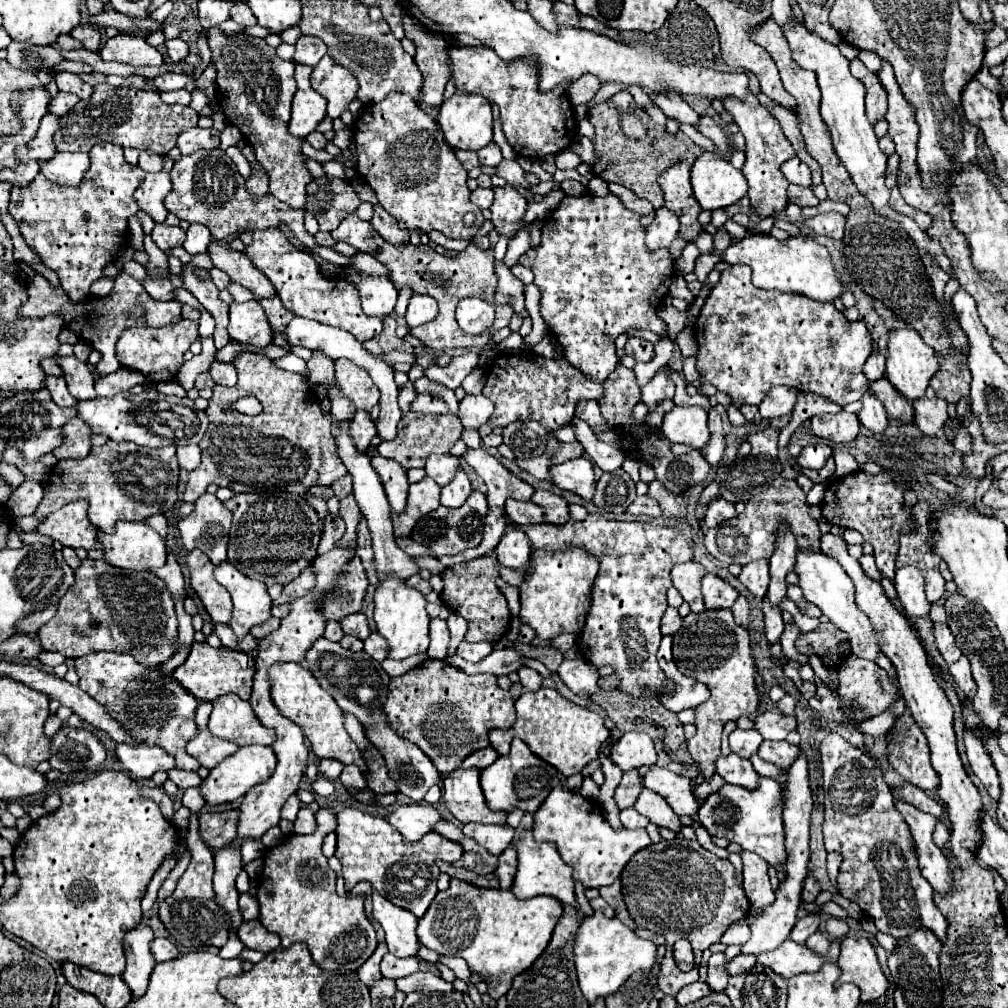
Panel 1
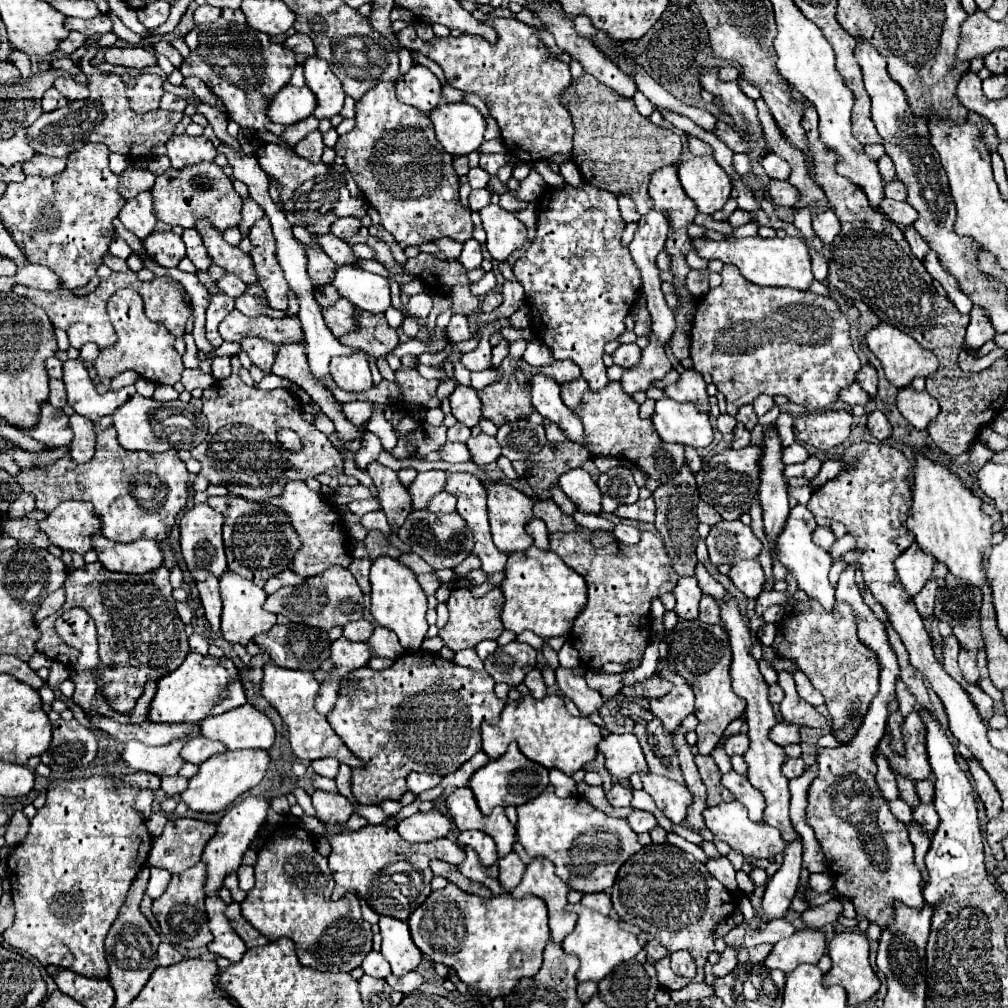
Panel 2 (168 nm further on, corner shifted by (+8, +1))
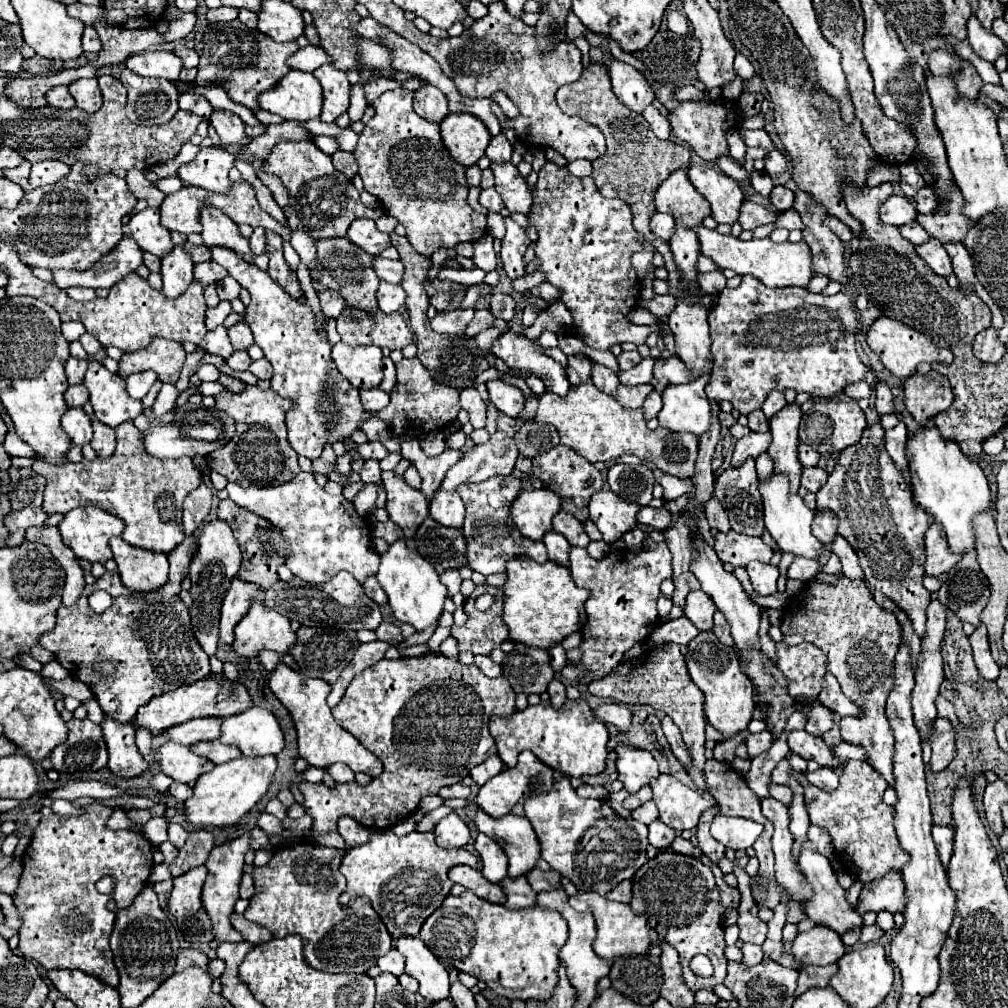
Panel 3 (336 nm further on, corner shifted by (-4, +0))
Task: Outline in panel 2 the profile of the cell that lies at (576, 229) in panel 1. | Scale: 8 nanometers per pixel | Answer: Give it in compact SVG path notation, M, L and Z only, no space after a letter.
M590 184L584 188L566 186L564 190L546 188L540 198L536 238L512 266L514 276L522 282L526 292L526 304L532 312L534 336L552 350L556 360L568 358L578 364L590 390L600 390L610 382L603 362L604 346L606 342L624 334L624 320L636 304L642 288L640 270L632 262L628 248L622 244L624 228L626 224L620 216L620 208L612 192L598 190Z

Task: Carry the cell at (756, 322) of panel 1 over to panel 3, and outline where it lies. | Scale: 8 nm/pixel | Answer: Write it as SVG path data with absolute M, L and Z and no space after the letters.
M744 275L740 287L726 287L720 293L718 305L708 313L708 323L714 367L710 383L706 385L706 395L710 401L730 401L740 415L760 409L766 395L774 389L806 391L812 397L832 397L842 393L846 385L856 383L866 375L866 367L856 353L856 309L852 299L844 293L826 297L814 295L804 287L770 289L758 279Z

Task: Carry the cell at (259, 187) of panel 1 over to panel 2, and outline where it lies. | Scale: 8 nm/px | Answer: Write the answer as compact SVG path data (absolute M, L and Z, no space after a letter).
M244 196L242 198L242 222L240 222L240 232L242 236L248 236L248 230L254 226L256 220L260 220L264 216L264 210L250 198L250 196Z

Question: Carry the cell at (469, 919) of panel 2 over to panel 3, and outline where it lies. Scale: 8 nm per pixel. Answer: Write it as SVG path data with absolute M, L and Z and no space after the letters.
M464 891L460 897L448 895L424 923L420 931L420 939L426 943L426 947L446 965L452 965L454 969L474 975L476 979L484 981L496 995L506 999L548 999L554 993L556 981L558 981L558 951L568 939L568 925L560 913L554 913L550 909L544 909L540 905L510 911L504 905L492 905L488 901L482 901L470 891Z

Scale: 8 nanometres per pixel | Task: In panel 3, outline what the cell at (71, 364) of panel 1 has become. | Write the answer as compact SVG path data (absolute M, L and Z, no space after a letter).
M98 361L88 363L84 385L90 391L94 417L104 425L118 427L120 423L132 421L142 413L142 401L128 395L124 379L110 373Z

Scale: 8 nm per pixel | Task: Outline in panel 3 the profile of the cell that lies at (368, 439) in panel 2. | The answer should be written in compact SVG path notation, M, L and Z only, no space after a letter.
M366 461L364 463L364 467L362 467L362 471L360 471L360 479L362 479L362 483L374 483L374 485L378 485L382 479L380 479L380 467L378 467L378 461Z

